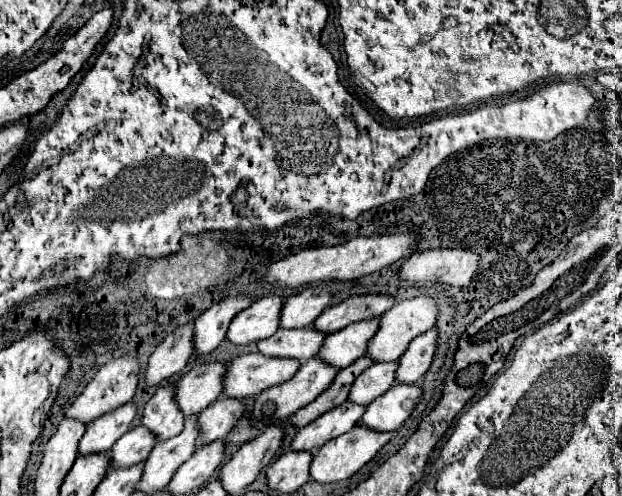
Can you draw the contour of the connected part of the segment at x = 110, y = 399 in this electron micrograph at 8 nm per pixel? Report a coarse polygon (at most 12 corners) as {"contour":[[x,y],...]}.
{"contour":[[138,355],[110,359],[66,415],[90,423],[138,389]]}

